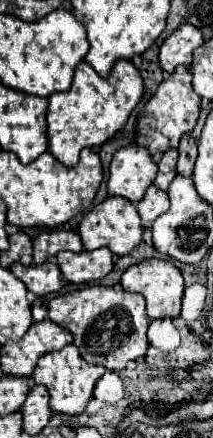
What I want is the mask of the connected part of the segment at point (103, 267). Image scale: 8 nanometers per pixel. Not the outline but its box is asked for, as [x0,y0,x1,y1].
[57,247,113,285]

